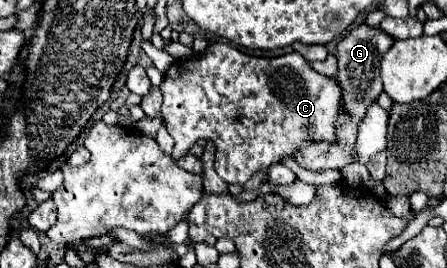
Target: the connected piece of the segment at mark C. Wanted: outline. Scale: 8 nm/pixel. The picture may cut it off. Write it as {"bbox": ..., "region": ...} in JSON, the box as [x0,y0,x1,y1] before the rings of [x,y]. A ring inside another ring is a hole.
{"bbox":[160,43,340,185],"region":[[[214,43],[202,53],[186,59],[176,59],[160,85],[164,95],[162,121],[176,141],[172,157],[188,153],[198,141],[212,141],[216,147],[214,169],[226,183],[244,185],[254,173],[280,163],[284,157],[296,155],[296,147],[304,139],[336,139],[336,119],[340,119],[340,83],[312,69],[312,65],[296,51],[280,57],[254,57],[230,47]]]}

